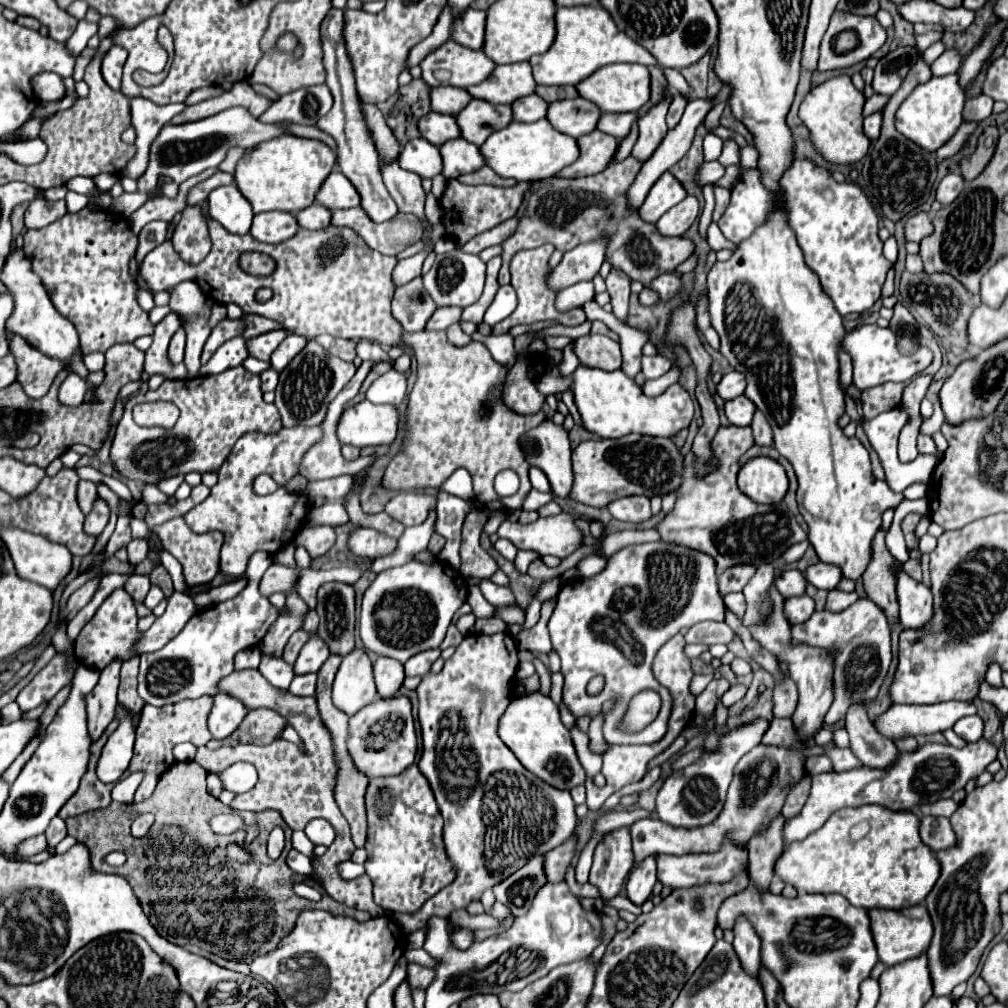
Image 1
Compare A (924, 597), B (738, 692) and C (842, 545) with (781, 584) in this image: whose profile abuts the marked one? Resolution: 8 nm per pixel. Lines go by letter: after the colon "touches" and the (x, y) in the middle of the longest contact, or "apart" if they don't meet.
A: apart
B: apart
C: apart

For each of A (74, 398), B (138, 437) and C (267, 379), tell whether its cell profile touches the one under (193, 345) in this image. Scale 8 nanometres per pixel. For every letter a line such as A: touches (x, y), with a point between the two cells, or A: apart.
A: apart
B: touches (193, 377)
C: apart

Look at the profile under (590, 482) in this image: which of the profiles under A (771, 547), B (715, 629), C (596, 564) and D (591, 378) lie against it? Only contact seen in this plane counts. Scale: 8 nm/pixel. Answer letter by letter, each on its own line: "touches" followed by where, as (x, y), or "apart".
A: touches (683, 473)
B: apart
C: apart
D: touches (636, 433)

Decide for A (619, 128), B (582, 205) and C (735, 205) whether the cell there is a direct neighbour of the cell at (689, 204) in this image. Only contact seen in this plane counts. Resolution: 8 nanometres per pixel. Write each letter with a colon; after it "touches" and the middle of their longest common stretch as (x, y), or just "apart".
A: apart
B: touches (665, 235)
C: apart

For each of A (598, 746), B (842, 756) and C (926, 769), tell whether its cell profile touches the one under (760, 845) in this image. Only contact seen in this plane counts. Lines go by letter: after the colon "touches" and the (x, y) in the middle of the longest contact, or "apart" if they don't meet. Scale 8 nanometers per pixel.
A: apart
B: apart
C: touches (782, 832)

